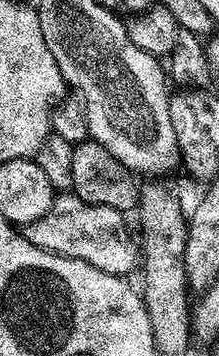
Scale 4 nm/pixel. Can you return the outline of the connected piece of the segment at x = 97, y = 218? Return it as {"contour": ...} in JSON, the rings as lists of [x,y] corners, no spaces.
{"contour":[[[60,192],[52,199],[50,212],[34,222],[27,223],[22,233],[34,248],[54,252],[74,260],[86,260],[102,272],[128,276],[132,269],[137,269],[141,261],[140,247],[137,239],[128,231],[125,211],[86,204],[78,195],[71,192]]]}

